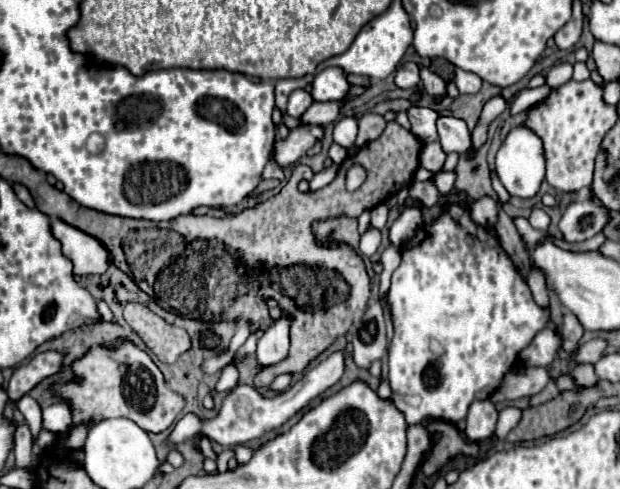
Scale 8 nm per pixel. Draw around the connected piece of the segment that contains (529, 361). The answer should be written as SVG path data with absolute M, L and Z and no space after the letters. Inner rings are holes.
M543 328L531 342L531 346L527 346L527 350L523 350L519 354L519 358L523 360L525 366L551 366L551 362L555 360L559 348L561 348L563 336L559 330L551 330L551 328Z

